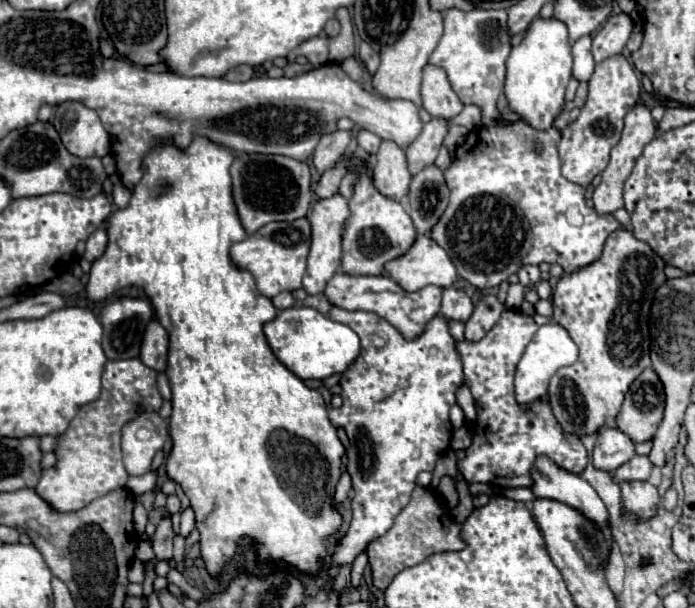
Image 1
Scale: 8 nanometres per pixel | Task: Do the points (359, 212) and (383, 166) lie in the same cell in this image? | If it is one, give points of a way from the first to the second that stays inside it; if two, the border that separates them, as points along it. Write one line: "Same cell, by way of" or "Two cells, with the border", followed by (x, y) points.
Two cells, with the border (373, 157), (371, 177), (373, 177), (373, 181), (376, 185), (376, 188), (382, 194), (385, 194), (390, 198), (395, 198), (397, 201), (404, 202)

